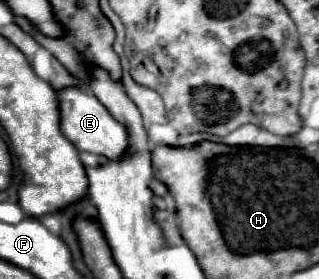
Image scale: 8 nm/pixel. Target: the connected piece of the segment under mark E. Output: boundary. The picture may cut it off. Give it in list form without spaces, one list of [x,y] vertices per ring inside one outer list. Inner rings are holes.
[[[62,89],[58,91],[60,101],[60,127],[62,133],[76,145],[78,151],[88,151],[94,155],[102,155],[110,161],[118,161],[126,155],[130,147],[128,129],[116,121],[110,111],[92,95],[80,89]]]

